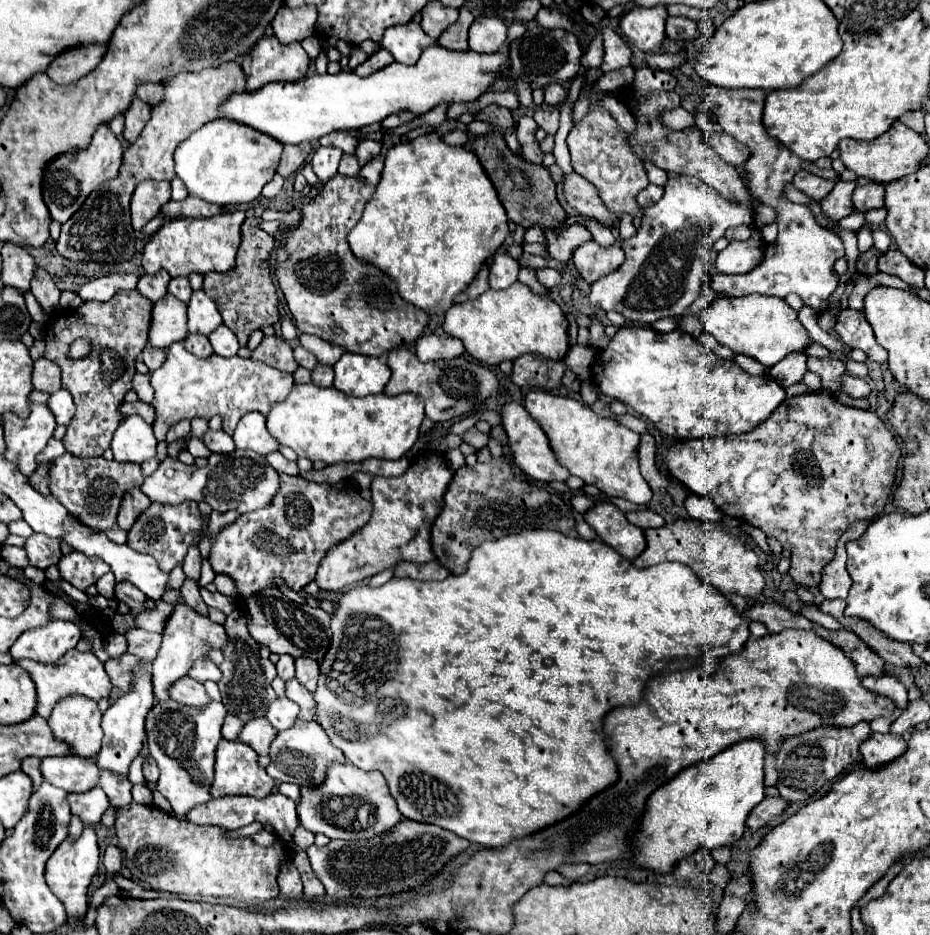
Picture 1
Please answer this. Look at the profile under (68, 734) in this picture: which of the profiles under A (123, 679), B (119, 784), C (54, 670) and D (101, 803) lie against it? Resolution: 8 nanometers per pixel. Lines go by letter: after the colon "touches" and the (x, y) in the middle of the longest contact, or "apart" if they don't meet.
A: apart
B: apart
C: touches (70, 696)
D: apart

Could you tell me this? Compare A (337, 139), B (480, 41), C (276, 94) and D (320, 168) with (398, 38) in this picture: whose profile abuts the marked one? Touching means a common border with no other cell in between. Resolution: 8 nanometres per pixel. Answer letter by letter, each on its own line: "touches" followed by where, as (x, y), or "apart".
A: apart
B: apart
C: touches (418, 56)
D: apart

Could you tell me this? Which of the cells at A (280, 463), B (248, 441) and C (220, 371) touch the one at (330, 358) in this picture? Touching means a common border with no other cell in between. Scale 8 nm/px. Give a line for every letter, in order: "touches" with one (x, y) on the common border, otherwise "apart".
A: apart
B: apart
C: apart

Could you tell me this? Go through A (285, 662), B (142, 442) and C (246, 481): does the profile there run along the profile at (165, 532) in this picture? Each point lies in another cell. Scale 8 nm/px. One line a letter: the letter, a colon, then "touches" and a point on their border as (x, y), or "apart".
A: apart
B: apart
C: touches (175, 503)

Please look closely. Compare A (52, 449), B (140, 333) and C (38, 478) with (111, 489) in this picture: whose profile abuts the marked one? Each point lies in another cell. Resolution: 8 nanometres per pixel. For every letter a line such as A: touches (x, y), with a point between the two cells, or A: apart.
A: touches (58, 456)
B: touches (81, 457)
C: touches (48, 479)

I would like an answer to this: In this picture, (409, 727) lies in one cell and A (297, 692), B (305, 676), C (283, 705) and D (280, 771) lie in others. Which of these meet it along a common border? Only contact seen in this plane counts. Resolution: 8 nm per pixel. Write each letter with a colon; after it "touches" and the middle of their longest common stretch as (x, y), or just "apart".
A: touches (315, 706)
B: touches (317, 678)
C: apart
D: touches (331, 741)

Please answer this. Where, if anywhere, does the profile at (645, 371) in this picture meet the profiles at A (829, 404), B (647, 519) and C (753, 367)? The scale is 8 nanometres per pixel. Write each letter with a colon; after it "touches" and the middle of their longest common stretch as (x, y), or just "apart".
A: touches (733, 434)
B: apart
C: touches (747, 371)

